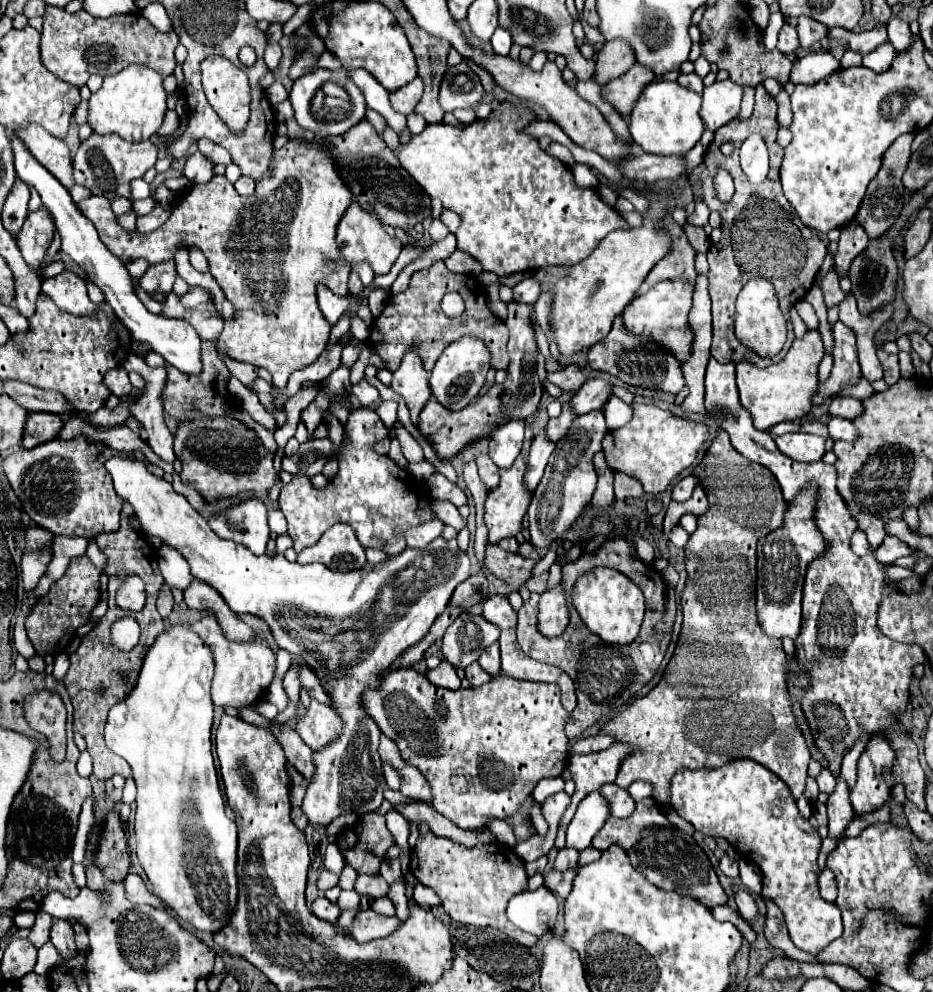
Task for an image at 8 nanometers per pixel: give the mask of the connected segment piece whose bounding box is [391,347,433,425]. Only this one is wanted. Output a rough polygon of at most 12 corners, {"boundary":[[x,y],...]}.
{"boundary":[[411,347],[391,387],[405,399],[413,425],[431,399],[427,371]]}

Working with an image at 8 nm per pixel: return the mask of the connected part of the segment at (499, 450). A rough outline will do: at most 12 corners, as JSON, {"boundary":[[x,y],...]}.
{"boundary":[[509,419],[489,435],[497,467],[511,467],[523,445],[523,419]]}

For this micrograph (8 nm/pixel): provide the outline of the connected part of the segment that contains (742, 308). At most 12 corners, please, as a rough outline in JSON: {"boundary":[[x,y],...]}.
{"boundary":[[767,279],[737,297],[735,331],[761,357],[785,343],[785,317]]}

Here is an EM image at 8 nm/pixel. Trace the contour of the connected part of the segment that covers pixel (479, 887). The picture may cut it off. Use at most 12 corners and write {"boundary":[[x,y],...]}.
{"boundary":[[421,825],[411,871],[453,921],[495,927],[527,887],[525,863],[495,841],[467,849]]}

